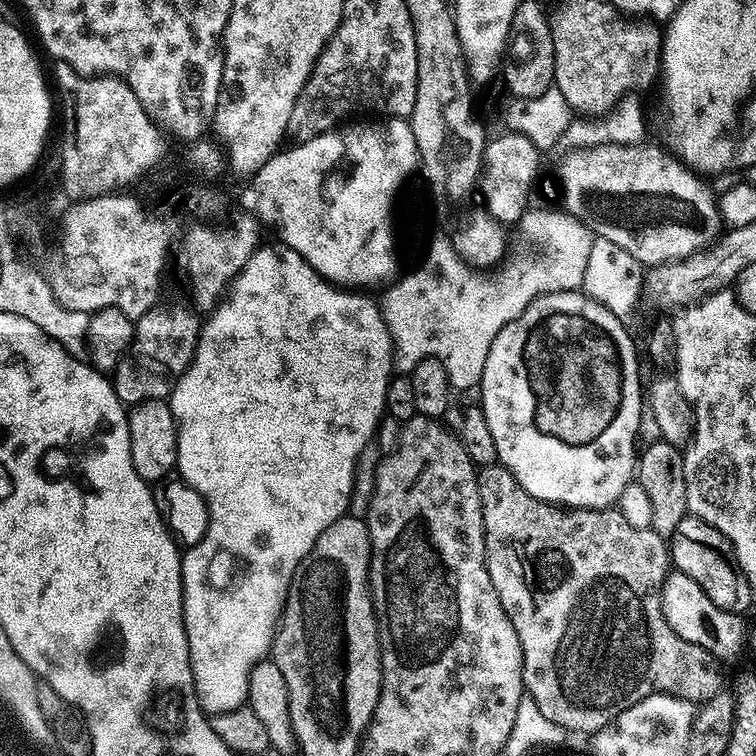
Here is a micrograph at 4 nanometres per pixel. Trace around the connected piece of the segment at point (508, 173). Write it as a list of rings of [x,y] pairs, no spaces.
[[[501,131],[501,136],[496,136],[487,141],[484,146],[484,163],[482,175],[478,181],[478,192],[484,200],[483,207],[487,208],[498,223],[505,226],[519,225],[520,219],[530,207],[528,199],[532,196],[532,187],[536,184],[536,175],[540,172],[541,149],[517,132]]]

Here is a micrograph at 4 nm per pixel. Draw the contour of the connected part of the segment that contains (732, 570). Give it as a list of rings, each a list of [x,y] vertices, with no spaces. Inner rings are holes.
[[[689,514],[682,518],[682,522],[678,522],[670,538],[670,564],[675,571],[686,574],[686,578],[694,578],[694,582],[702,586],[702,594],[706,594],[706,598],[710,598],[710,602],[722,610],[744,614],[754,600],[748,579],[736,565],[732,543],[714,530],[714,526],[702,522],[702,518]]]

